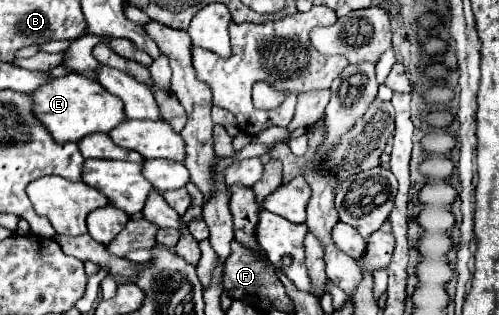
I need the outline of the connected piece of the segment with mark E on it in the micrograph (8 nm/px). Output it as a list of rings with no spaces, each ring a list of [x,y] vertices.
[[[75,72],[51,78],[49,82],[45,82],[45,86],[33,90],[31,102],[33,116],[37,118],[37,122],[41,122],[41,126],[45,126],[45,130],[49,130],[53,140],[59,144],[77,142],[93,132],[109,132],[125,120],[123,104],[119,98],[113,98],[113,94],[109,94],[99,82]]]

